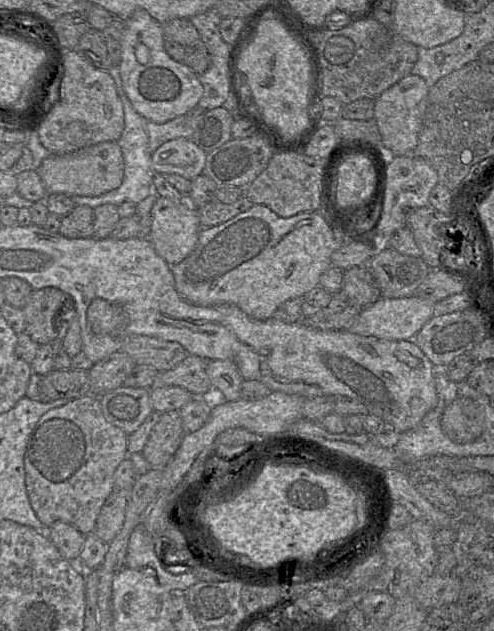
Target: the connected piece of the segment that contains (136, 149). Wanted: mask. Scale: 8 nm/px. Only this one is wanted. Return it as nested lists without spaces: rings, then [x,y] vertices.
[[[113,66],[108,71],[108,73],[115,82],[118,96],[123,105],[124,129],[120,138],[117,140],[117,143],[122,150],[124,160],[124,176],[121,185],[117,189],[114,189],[102,195],[94,197],[76,195],[69,196],[70,199],[75,203],[75,205],[86,205],[93,209],[103,204],[114,204],[119,206],[125,201],[130,201],[137,205],[151,194],[154,194],[153,178],[156,173],[151,166],[151,152],[148,142],[147,120],[134,110],[130,101],[128,100],[122,87],[119,66]]]

